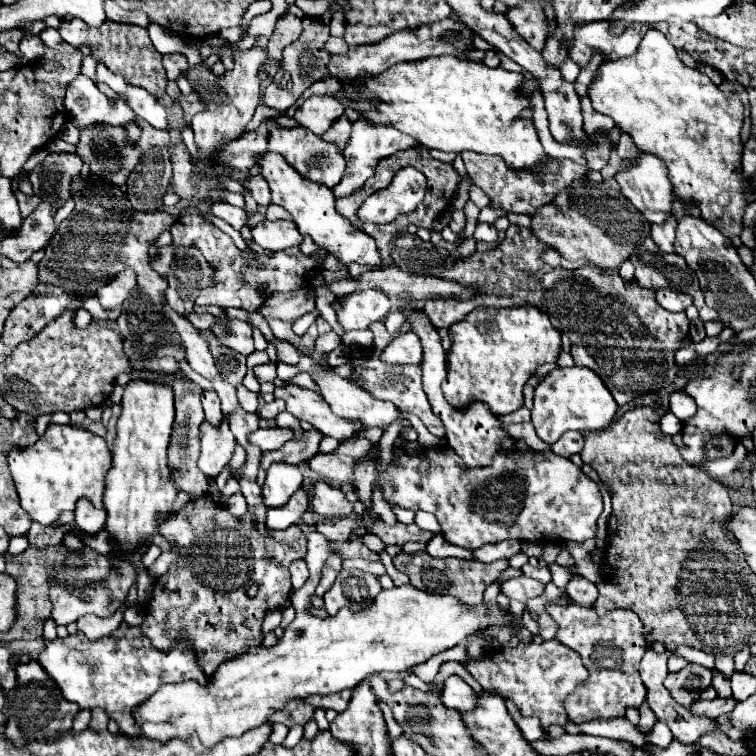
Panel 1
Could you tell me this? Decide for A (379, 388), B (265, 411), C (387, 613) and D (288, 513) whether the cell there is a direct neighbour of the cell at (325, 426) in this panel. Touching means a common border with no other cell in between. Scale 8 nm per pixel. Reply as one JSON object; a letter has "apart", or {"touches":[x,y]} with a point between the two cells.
{"A":"apart","B":{"touches":[283,401]},"C":"apart","D":"apart"}

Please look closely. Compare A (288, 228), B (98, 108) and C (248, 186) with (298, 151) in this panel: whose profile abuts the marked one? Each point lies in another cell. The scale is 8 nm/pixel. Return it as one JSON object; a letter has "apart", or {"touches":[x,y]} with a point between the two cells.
{"A":"apart","B":"apart","C":"apart"}

